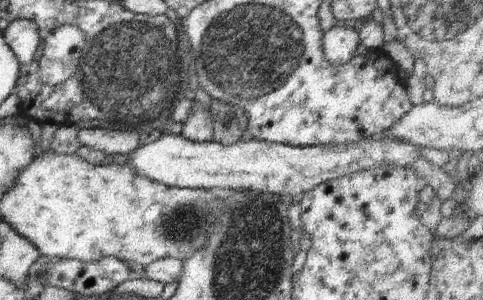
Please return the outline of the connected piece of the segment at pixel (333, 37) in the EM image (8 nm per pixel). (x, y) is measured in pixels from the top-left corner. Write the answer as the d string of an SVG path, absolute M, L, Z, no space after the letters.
M334 23L333 27L323 31L322 50L326 60L333 65L346 64L361 44L357 26L352 24Z

